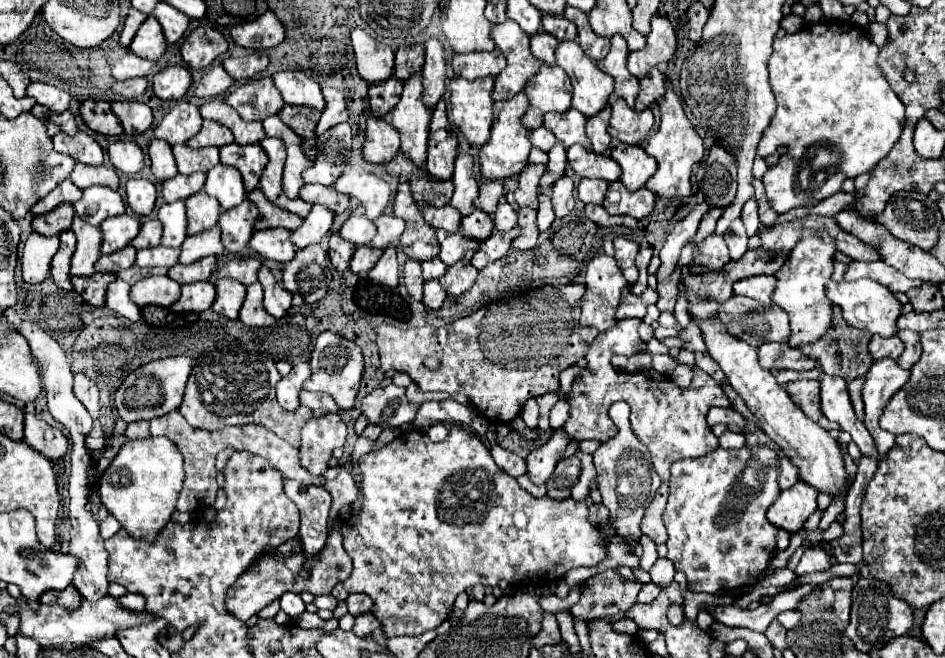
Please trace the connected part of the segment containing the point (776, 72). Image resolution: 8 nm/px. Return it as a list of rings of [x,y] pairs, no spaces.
[[[820,22],[774,40],[768,70],[778,106],[756,153],[765,159],[781,145],[788,148],[788,152],[780,156],[778,164],[770,166],[762,178],[766,198],[778,214],[798,206],[816,206],[820,200],[840,192],[846,178],[870,172],[900,138],[904,126],[904,104],[892,92],[888,80],[884,80],[880,68],[876,68],[876,56],[878,46],[866,36],[866,32],[860,32],[850,24]]]

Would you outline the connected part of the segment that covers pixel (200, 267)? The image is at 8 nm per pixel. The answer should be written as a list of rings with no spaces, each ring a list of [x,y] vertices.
[[[208,256],[204,260],[198,260],[196,264],[190,264],[190,266],[184,266],[184,264],[176,264],[170,268],[168,276],[172,280],[176,280],[178,284],[194,284],[194,282],[202,282],[202,280],[208,280],[210,274],[214,272],[216,268],[216,258]]]

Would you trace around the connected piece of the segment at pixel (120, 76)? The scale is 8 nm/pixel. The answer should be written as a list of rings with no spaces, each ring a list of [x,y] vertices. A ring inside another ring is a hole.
[[[128,52],[122,60],[118,60],[112,68],[112,76],[116,80],[130,80],[130,78],[140,78],[140,76],[150,76],[152,68],[156,66],[154,60],[146,60],[136,56],[134,52]]]

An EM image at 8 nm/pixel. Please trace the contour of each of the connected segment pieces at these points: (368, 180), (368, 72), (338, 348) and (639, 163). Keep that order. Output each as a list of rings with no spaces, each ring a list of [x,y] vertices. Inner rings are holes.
[[[346,166],[344,174],[336,180],[334,188],[340,194],[348,194],[350,198],[358,200],[366,210],[366,218],[370,220],[378,218],[390,200],[390,186],[382,178],[368,174],[362,168]]]
[[[362,28],[352,30],[352,46],[356,54],[356,68],[368,84],[380,84],[394,72],[394,52],[386,44],[378,44]]]
[[[322,332],[316,338],[310,368],[312,368],[312,376],[302,384],[304,390],[316,390],[316,392],[330,394],[340,410],[354,408],[354,400],[360,388],[360,378],[364,370],[364,358],[362,358],[362,350],[352,340],[346,340],[332,332]]]
[[[618,144],[612,150],[612,158],[622,168],[620,182],[632,192],[640,190],[648,182],[648,178],[656,172],[656,160],[652,156],[648,156],[642,146]]]

